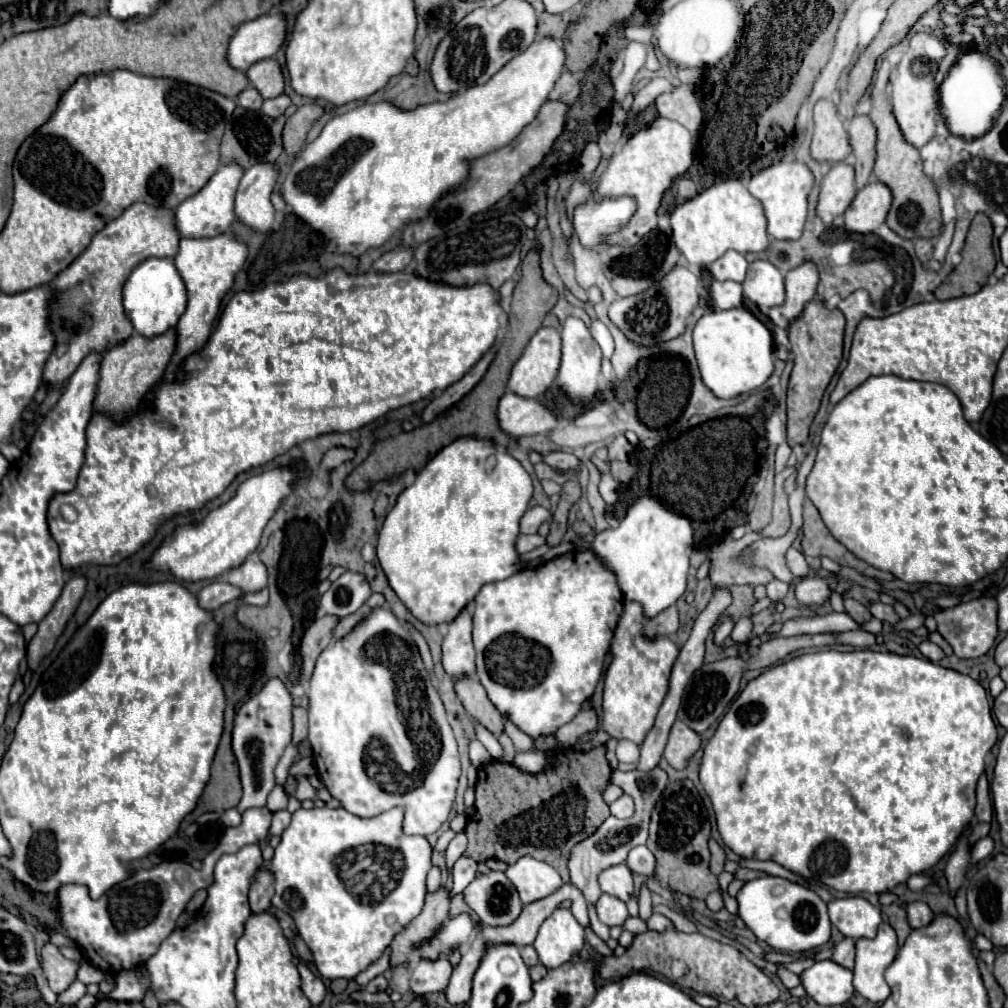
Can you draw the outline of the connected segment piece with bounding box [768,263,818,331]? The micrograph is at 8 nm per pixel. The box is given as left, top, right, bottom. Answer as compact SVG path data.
M802 263L800 267L792 269L786 275L786 303L784 307L772 307L768 311L768 317L778 325L780 329L788 331L790 323L796 321L802 313L808 301L816 297L818 289L818 271L812 263Z

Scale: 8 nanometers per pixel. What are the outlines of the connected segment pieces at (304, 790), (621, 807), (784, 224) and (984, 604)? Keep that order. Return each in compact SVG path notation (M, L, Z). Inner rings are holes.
M300 775L300 777L298 777L298 787L296 787L294 797L296 797L298 801L314 799L314 797L316 797L316 789L310 785L310 781L308 781L308 777L306 777L306 775Z
M622 795L610 805L610 813L618 819L630 819L634 815L634 801L630 795Z
M776 163L768 169L762 169L760 173L756 173L750 179L748 191L752 193L752 197L756 197L762 207L764 207L764 215L768 221L768 235L780 241L794 241L802 235L802 227L806 221L806 211L808 211L808 193L814 185L814 177L810 173L810 169L804 163Z
M980 597L968 603L960 603L954 609L942 609L934 615L938 623L938 633L950 643L956 657L982 657L994 645L998 635L996 609L998 605L994 597Z

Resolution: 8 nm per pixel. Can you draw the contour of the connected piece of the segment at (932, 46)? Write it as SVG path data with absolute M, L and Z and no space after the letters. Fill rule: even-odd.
M916 33L910 39L910 47L904 53L902 61L896 67L896 73L890 77L890 103L892 113L900 125L904 139L914 145L916 149L924 147L936 131L936 111L938 111L938 97L934 75L938 71L938 59L944 57L944 43L928 33Z

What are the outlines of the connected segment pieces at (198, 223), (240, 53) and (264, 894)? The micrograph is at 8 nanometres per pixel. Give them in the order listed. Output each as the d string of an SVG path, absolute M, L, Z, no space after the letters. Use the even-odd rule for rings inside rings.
M222 165L216 171L216 175L196 195L192 195L184 203L180 203L180 207L176 207L176 215L174 215L174 227L176 227L178 235L184 239L204 239L204 237L216 237L220 233L226 233L230 223L234 221L234 195L236 195L236 187L238 187L242 175L244 175L244 171L240 171L240 167Z
M266 13L254 21L242 23L228 45L228 63L246 71L250 65L276 55L286 37L286 23L280 13Z
M260 867L252 879L250 887L250 909L254 915L264 913L270 907L272 899L272 873L266 867Z

